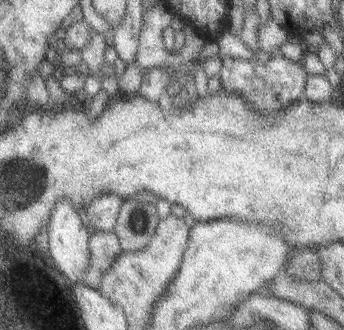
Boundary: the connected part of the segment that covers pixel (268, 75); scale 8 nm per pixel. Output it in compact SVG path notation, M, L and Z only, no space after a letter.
M271 55L270 60L247 60L222 57L218 77L220 89L225 92L236 92L241 95L249 106L259 114L275 114L289 106L292 102L302 99L305 75L307 73L294 61L280 55Z

